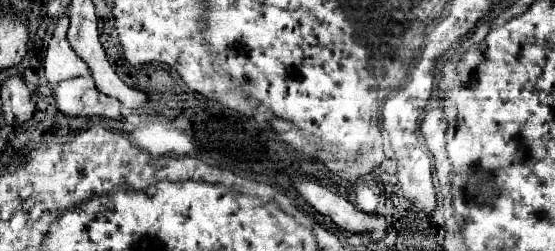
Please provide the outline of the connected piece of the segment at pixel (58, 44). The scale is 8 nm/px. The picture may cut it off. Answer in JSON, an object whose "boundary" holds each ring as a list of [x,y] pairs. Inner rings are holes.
{"boundary":[[[64,16],[58,20],[54,36],[46,50],[44,70],[46,70],[46,80],[50,84],[58,84],[68,78],[90,74],[90,68],[86,66],[86,62],[70,48],[66,32],[68,32],[68,18]]]}

